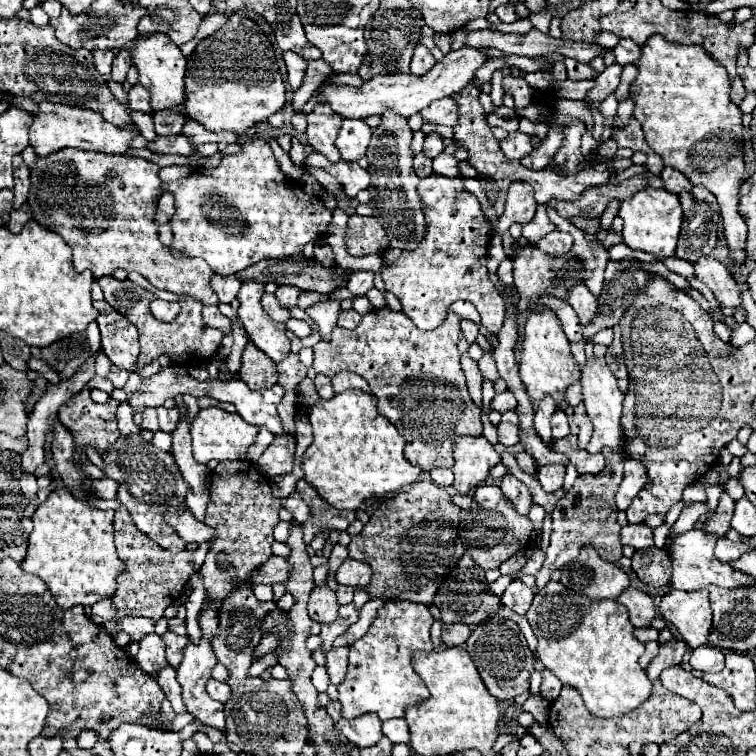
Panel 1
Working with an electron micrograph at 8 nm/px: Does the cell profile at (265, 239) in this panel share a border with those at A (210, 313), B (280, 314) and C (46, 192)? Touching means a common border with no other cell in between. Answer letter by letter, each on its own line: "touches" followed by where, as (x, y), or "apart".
A: apart
B: apart
C: touches (192, 257)

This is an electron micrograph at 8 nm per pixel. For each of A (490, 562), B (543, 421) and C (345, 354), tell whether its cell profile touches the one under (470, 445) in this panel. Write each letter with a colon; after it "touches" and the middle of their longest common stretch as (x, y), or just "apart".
A: touches (477, 487)
B: apart
C: touches (454, 440)

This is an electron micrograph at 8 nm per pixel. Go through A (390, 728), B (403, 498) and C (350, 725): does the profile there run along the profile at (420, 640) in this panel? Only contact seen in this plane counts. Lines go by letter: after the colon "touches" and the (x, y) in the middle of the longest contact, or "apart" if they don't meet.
A: touches (392, 718)
B: touches (407, 600)
C: touches (362, 714)

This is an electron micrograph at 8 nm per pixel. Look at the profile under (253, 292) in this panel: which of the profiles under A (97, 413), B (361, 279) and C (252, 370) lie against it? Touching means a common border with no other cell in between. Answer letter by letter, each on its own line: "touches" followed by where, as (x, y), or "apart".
A: apart
B: apart
C: touches (263, 351)

